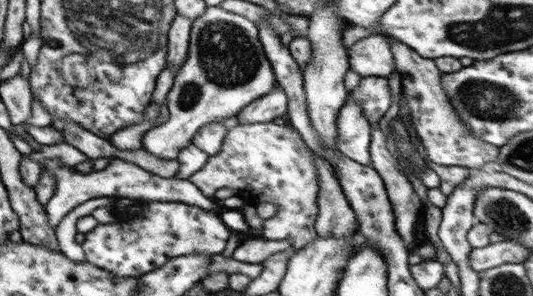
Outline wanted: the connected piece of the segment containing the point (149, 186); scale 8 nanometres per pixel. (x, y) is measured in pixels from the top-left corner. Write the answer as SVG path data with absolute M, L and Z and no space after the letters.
M127 155L114 157L112 162L103 170L92 171L88 174L81 174L76 170L72 170L72 167L58 162L55 159L44 160L42 165L42 170L50 171L56 177L54 195L45 205L45 210L49 217L49 224L54 229L58 227L59 223L74 207L94 197L116 196L118 199L125 197L139 201L182 202L210 212L213 212L216 207L214 200L202 195L189 179L154 175L138 167L135 163L130 163Z

